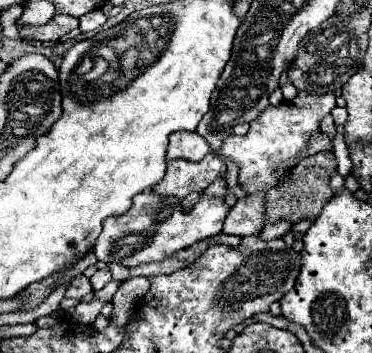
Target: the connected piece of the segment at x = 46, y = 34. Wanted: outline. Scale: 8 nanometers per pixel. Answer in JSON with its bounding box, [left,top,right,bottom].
[20,16,78,42]

